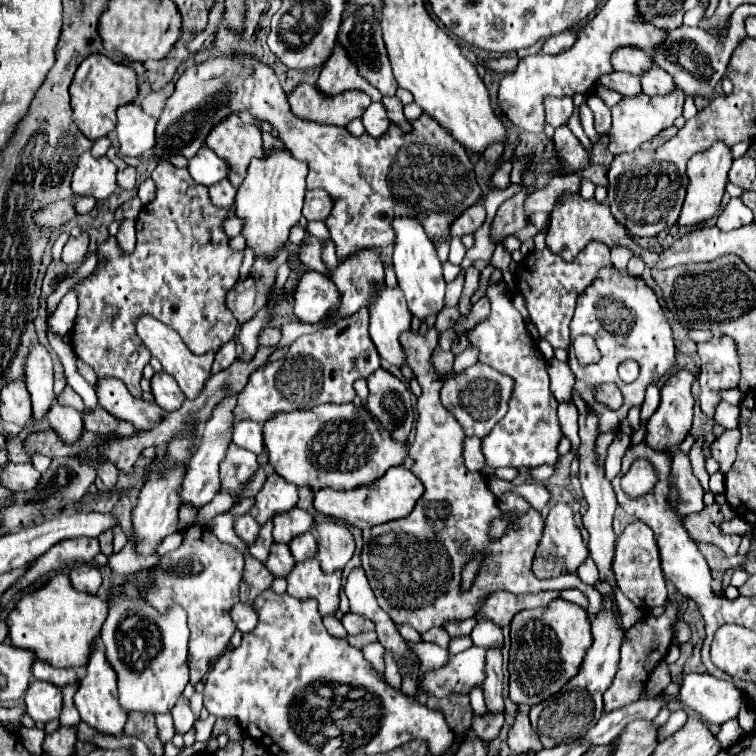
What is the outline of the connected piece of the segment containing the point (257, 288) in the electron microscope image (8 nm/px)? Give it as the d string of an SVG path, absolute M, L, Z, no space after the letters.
M281 250L273 262L257 258L251 268L251 276L243 284L237 284L229 290L227 308L241 324L251 320L265 306L265 296L273 288L277 266L283 264L285 260L287 260L287 250Z

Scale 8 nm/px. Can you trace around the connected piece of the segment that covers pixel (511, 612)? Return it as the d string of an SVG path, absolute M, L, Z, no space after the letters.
M495 592L489 596L489 600L483 604L479 618L491 620L497 626L509 626L511 618L525 610L525 608L539 608L547 606L553 598L557 598L559 592L539 592L539 594L511 594L511 592Z

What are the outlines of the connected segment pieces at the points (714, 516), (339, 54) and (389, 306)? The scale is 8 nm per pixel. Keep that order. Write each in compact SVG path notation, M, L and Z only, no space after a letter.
M709 504L699 514L685 516L683 524L685 524L685 530L689 532L689 536L695 542L711 542L711 544L719 546L727 556L733 556L739 550L741 536L737 536L737 534L723 536L719 532L719 522L721 520L731 520L733 516L735 516L735 512L727 504L723 504L723 506Z
M339 44L335 46L329 62L325 62L317 80L317 88L325 96L337 96L345 90L362 90L371 97L372 102L380 102L383 97L375 87L357 74L357 68Z
M383 286L375 304L369 308L369 334L383 360L393 366L407 364L407 354L401 346L401 334L411 328L411 312L407 310L403 292L399 288Z

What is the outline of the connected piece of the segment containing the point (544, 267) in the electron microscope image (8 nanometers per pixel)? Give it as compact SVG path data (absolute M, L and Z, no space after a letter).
M591 242L585 246L585 250L577 256L573 262L561 260L551 250L533 252L523 258L523 262L517 266L515 276L519 284L519 292L525 296L527 310L531 314L533 326L539 330L539 336L547 340L553 348L569 348L569 322L573 318L573 308L577 304L577 296L593 284L597 278L597 272L609 264L609 248L601 242Z

